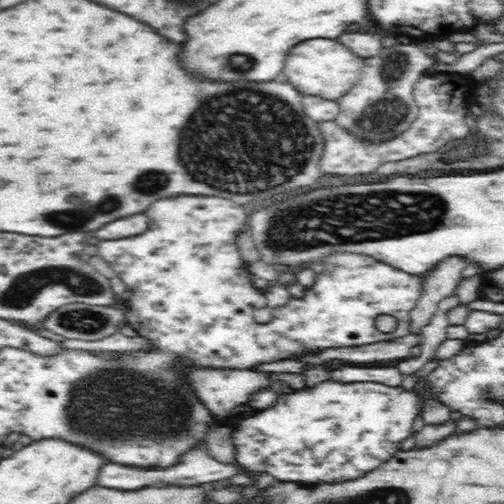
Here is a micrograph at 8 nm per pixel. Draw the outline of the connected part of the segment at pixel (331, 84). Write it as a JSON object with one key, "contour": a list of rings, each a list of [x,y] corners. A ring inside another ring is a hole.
{"contour":[[[311,39],[300,42],[286,56],[282,77],[300,94],[337,101],[351,91],[359,81],[363,59],[343,46],[338,40]]]}

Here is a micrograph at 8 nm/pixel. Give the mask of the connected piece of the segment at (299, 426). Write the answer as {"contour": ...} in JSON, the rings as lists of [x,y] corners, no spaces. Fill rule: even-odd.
{"contour":[[[326,380],[318,386],[310,386],[310,388],[300,388],[300,390],[294,390],[290,394],[280,394],[276,398],[276,402],[272,406],[255,409],[251,415],[237,415],[236,422],[230,422],[230,440],[232,440],[232,446],[234,451],[234,463],[238,468],[242,468],[247,475],[258,474],[270,474],[274,478],[280,481],[286,482],[299,482],[299,483],[319,483],[330,480],[352,480],[364,472],[370,472],[374,470],[376,466],[380,466],[384,460],[388,460],[392,456],[392,452],[396,452],[398,448],[398,440],[404,440],[410,436],[410,426],[416,418],[420,410],[420,404],[418,404],[418,398],[412,394],[412,392],[406,392],[402,388],[392,388],[392,386],[384,386],[384,384],[378,384],[378,382],[336,382],[336,380]]]}

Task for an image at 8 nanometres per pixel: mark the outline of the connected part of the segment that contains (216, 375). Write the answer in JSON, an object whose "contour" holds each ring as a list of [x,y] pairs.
{"contour":[[[194,368],[194,370],[186,370],[186,382],[190,382],[190,390],[194,390],[194,396],[210,414],[214,417],[228,418],[233,408],[248,404],[250,394],[254,394],[261,386],[268,386],[268,377],[266,373],[252,369]]]}

